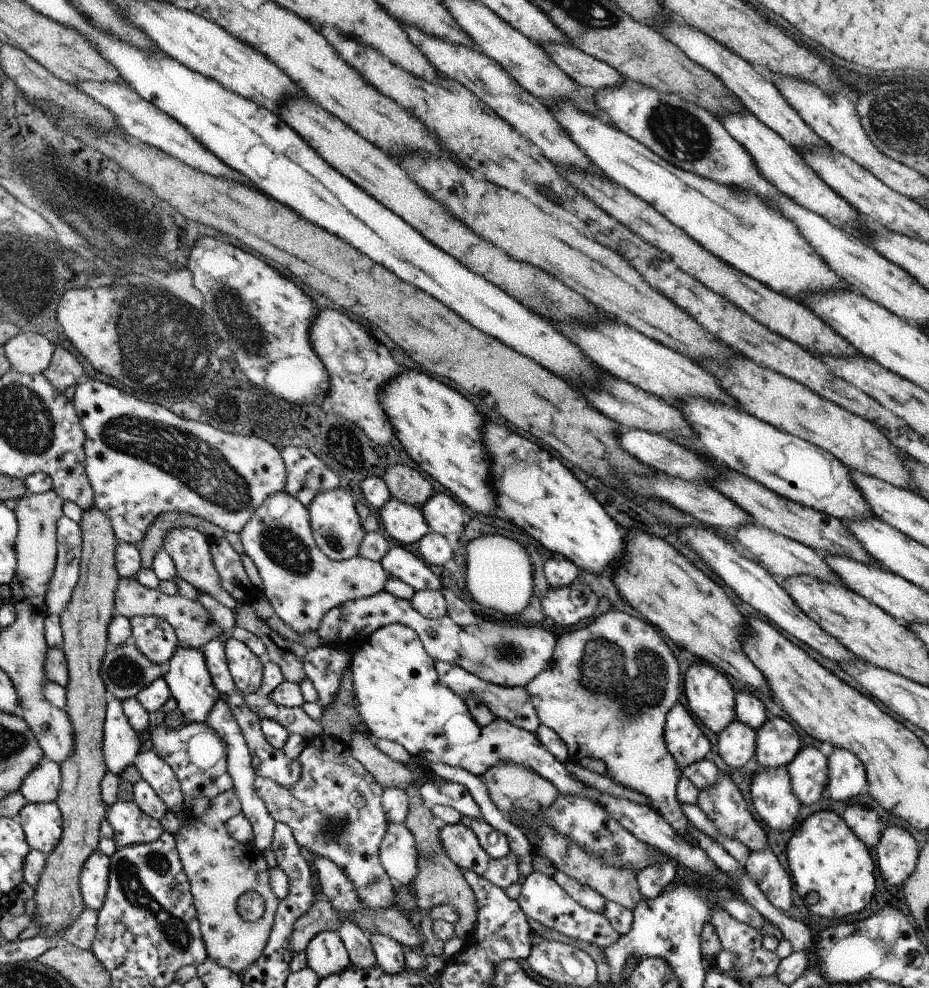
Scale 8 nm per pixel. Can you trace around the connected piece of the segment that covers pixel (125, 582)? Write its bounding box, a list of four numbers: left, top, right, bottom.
[117,577,224,649]

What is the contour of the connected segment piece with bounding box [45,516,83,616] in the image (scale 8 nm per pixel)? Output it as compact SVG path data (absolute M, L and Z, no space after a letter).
M63 516L57 523L56 572L47 592L48 615L60 616L70 603L79 580L83 535L81 526Z

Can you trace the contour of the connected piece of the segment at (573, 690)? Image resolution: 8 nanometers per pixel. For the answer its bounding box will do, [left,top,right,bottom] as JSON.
[526,610,699,847]

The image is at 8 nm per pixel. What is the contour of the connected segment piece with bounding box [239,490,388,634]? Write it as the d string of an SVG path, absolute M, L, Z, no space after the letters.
M285 490L270 495L258 511L254 512L253 518L245 524L245 528L242 528L239 534L243 552L248 554L256 564L262 578L260 590L266 594L274 612L298 634L318 631L322 618L331 608L342 606L350 600L377 594L384 589L388 579L388 574L381 562L368 560L359 554L345 561L335 561L327 557L314 540L309 508Z

